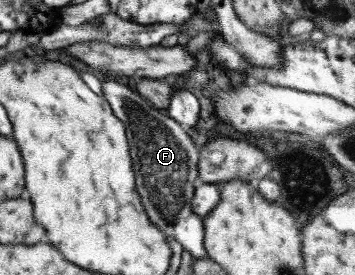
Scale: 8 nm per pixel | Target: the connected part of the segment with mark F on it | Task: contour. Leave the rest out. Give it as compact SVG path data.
M104 74L100 81L102 96L107 100L113 115L123 122L129 144L129 157L135 179L136 193L149 220L166 236L176 240L194 259L205 259L207 252L202 245L203 221L191 211L193 182L197 178L199 151L187 136L186 129L165 112L154 108L136 91L127 87L117 77Z

